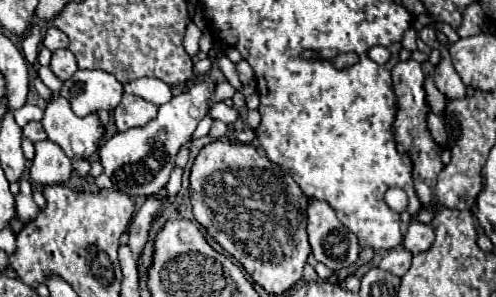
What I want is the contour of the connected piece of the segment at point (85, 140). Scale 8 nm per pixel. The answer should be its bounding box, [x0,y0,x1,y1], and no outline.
[41,95,103,159]

